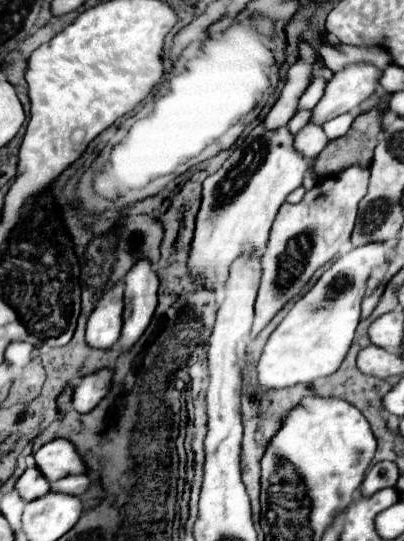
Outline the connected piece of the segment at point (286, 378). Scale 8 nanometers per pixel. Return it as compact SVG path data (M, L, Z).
M371 242L340 256L318 282L296 300L292 310L270 334L262 356L258 360L258 386L260 390L278 390L296 384L312 382L320 376L330 376L342 364L354 330L360 322L360 302L364 298L366 280L372 266L382 266L388 260L388 244Z

